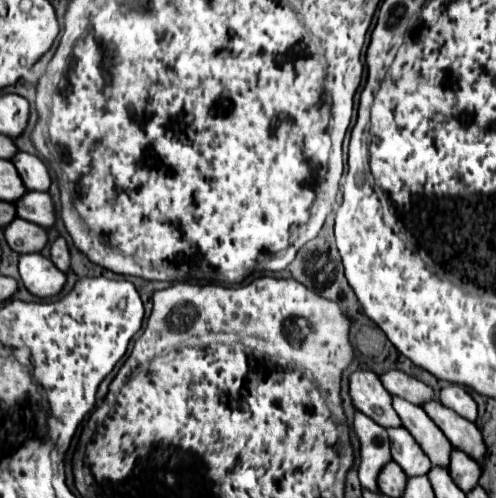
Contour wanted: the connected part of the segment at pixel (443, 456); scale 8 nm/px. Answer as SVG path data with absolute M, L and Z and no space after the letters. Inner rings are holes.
M398 396L394 398L394 410L398 412L404 428L414 436L424 454L430 458L432 466L448 468L452 444L448 444L448 438L430 420L430 416L420 406L414 406Z

